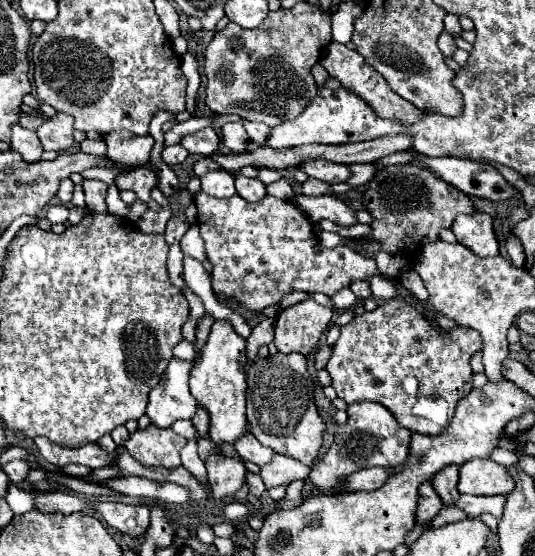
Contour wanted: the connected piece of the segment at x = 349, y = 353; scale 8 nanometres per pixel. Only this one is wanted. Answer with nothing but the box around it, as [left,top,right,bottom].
[326,298,482,436]

